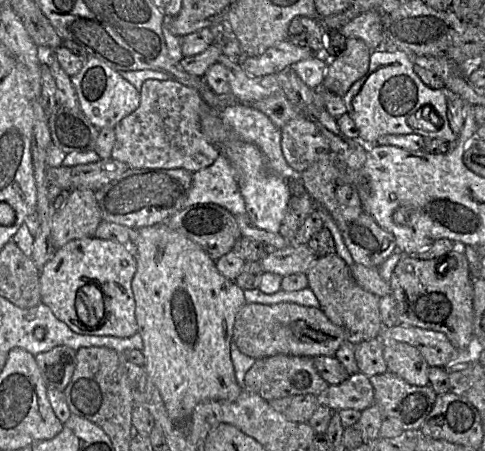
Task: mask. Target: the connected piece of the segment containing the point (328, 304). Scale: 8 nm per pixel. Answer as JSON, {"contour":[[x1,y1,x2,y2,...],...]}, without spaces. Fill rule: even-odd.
{"contour":[[338,255,317,257,306,273,308,287,319,302,319,308,335,325,347,331,347,340,353,344,380,339,383,324,379,312,380,297,365,291,353,279,350,267]]}

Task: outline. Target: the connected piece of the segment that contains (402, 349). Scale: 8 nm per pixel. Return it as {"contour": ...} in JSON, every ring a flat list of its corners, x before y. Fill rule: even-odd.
{"contour":[[383,340,383,357,388,372,413,386,429,385,429,365,417,348,404,342]]}

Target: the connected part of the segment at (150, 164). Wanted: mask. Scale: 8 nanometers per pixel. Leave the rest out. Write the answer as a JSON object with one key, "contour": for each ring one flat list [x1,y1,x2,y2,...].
{"contour":[[147,79,139,93,138,108,113,128,113,159,126,163,130,169,181,168,193,174,210,166,219,157,220,149,209,142,201,130,200,113,208,105,196,89,173,79]]}

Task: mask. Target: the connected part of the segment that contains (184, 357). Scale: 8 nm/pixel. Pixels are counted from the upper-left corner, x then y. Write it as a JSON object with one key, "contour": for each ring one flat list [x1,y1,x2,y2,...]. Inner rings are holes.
{"contour":[[167,222,132,230,130,248,137,264,131,288,137,332,143,341,143,367,158,388,171,421,183,424,203,401,235,401,243,388,236,380,231,341,236,314,246,304,243,290,218,272,215,261,200,246,169,227]]}

